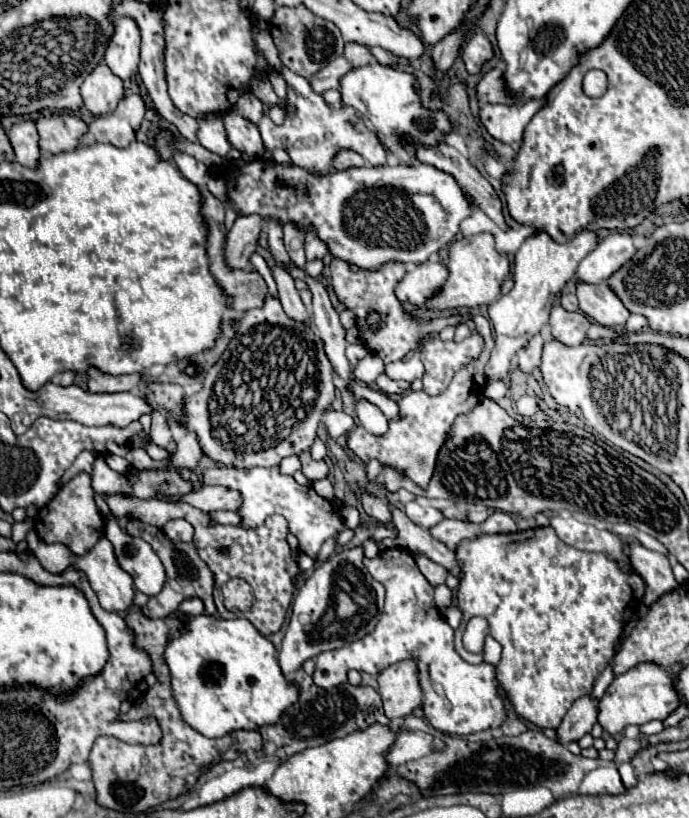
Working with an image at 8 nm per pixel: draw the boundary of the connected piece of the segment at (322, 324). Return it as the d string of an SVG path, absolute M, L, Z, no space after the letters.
M289 261L287 271L291 273L293 279L303 279L307 283L307 287L311 289L311 293L313 293L313 323L319 329L321 339L325 341L325 353L329 355L333 369L337 371L339 377L347 379L351 373L351 367L345 357L345 345L347 345L345 329L339 321L335 307L331 305L331 299L329 299L325 285L319 279L307 275L305 269L299 269L293 261Z

